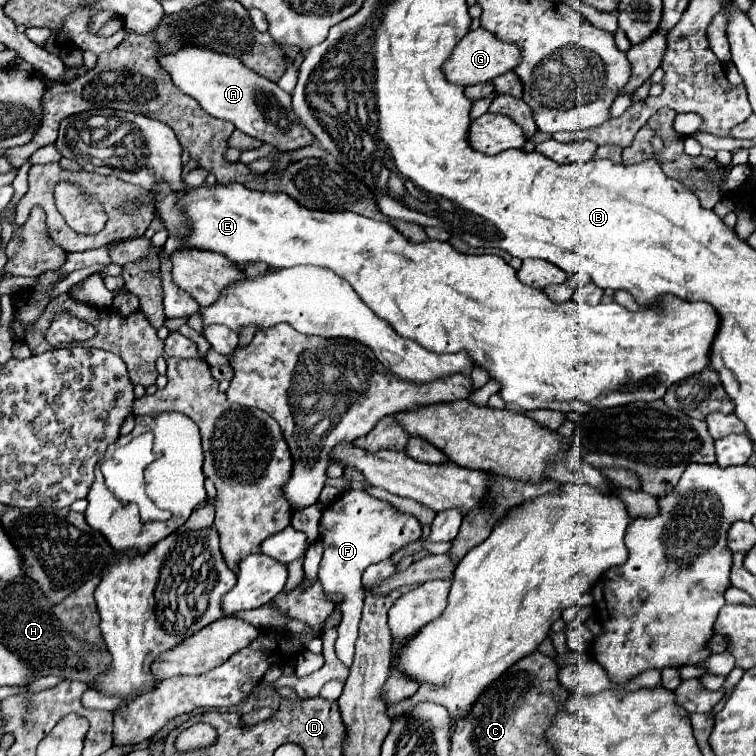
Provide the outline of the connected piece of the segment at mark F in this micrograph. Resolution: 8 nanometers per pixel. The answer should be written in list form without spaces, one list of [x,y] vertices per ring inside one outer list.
[[[346,490],[340,494],[332,504],[328,504],[320,518],[320,538],[324,544],[324,556],[318,570],[318,580],[322,582],[324,592],[340,594],[344,600],[340,604],[342,622],[338,626],[338,640],[336,640],[336,656],[350,666],[354,656],[354,644],[358,638],[358,622],[362,616],[364,606],[364,588],[360,584],[362,572],[380,560],[390,558],[398,548],[418,540],[422,536],[420,520],[410,514],[402,512],[386,500],[378,500],[364,490]]]

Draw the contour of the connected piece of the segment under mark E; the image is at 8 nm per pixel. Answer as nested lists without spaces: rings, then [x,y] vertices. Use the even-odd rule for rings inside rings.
[[[160,180],[150,196],[154,214],[160,216],[170,234],[159,268],[166,318],[190,318],[200,310],[200,306],[172,282],[169,258],[180,246],[188,244],[192,248],[224,254],[232,264],[266,262],[272,268],[288,268],[298,264],[322,266],[348,280],[358,296],[380,318],[388,320],[388,324],[402,338],[414,340],[436,354],[464,350],[472,358],[474,366],[488,370],[490,378],[500,384],[498,394],[506,406],[522,412],[558,410],[564,414],[588,414],[592,410],[624,406],[638,400],[660,400],[672,384],[684,380],[686,376],[698,374],[708,366],[710,346],[720,322],[710,304],[686,302],[676,296],[664,296],[660,310],[648,308],[636,314],[628,312],[616,302],[590,306],[568,300],[556,304],[546,298],[544,290],[522,284],[516,270],[500,256],[460,254],[448,242],[438,240],[414,244],[396,232],[388,222],[370,220],[366,216],[358,216],[356,212],[320,212],[302,208],[284,192],[250,190],[238,182],[216,182],[214,186],[202,184],[196,188],[184,184],[184,190],[174,192],[170,184]],[[180,228],[188,228],[190,232],[180,236]]]

